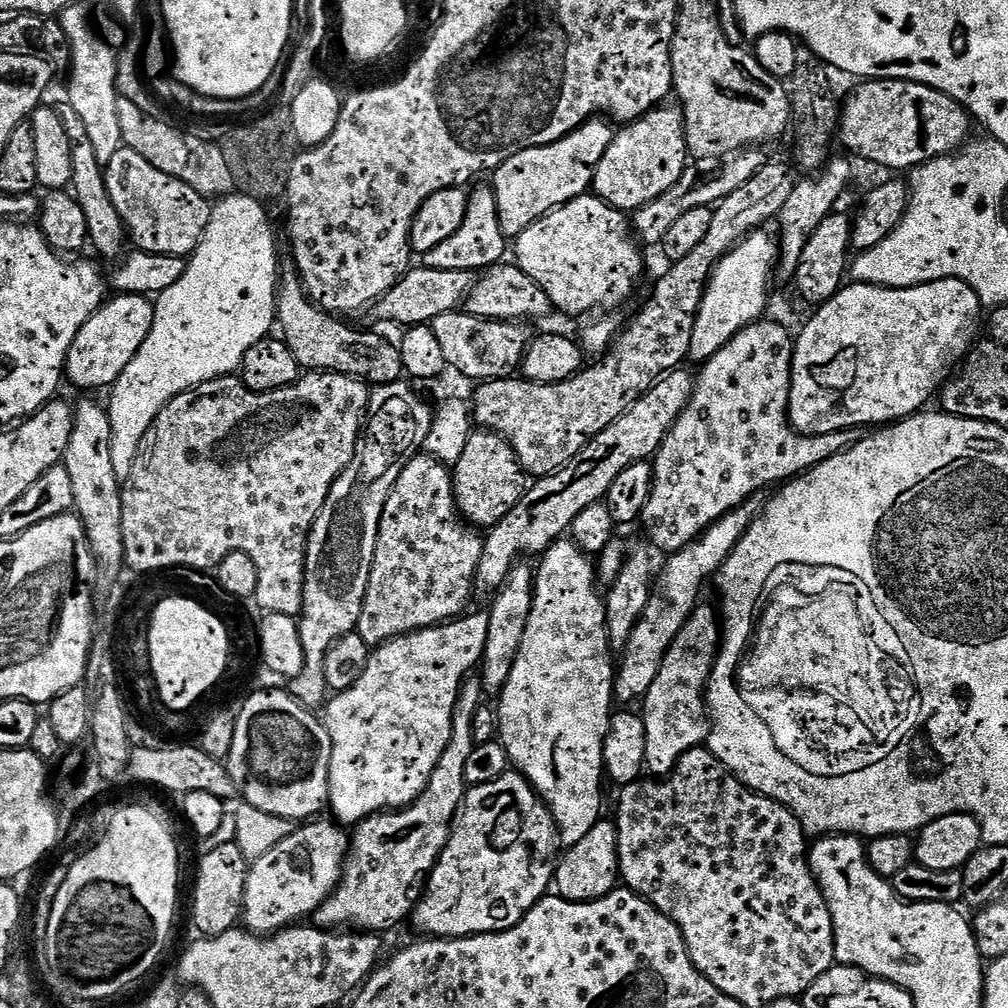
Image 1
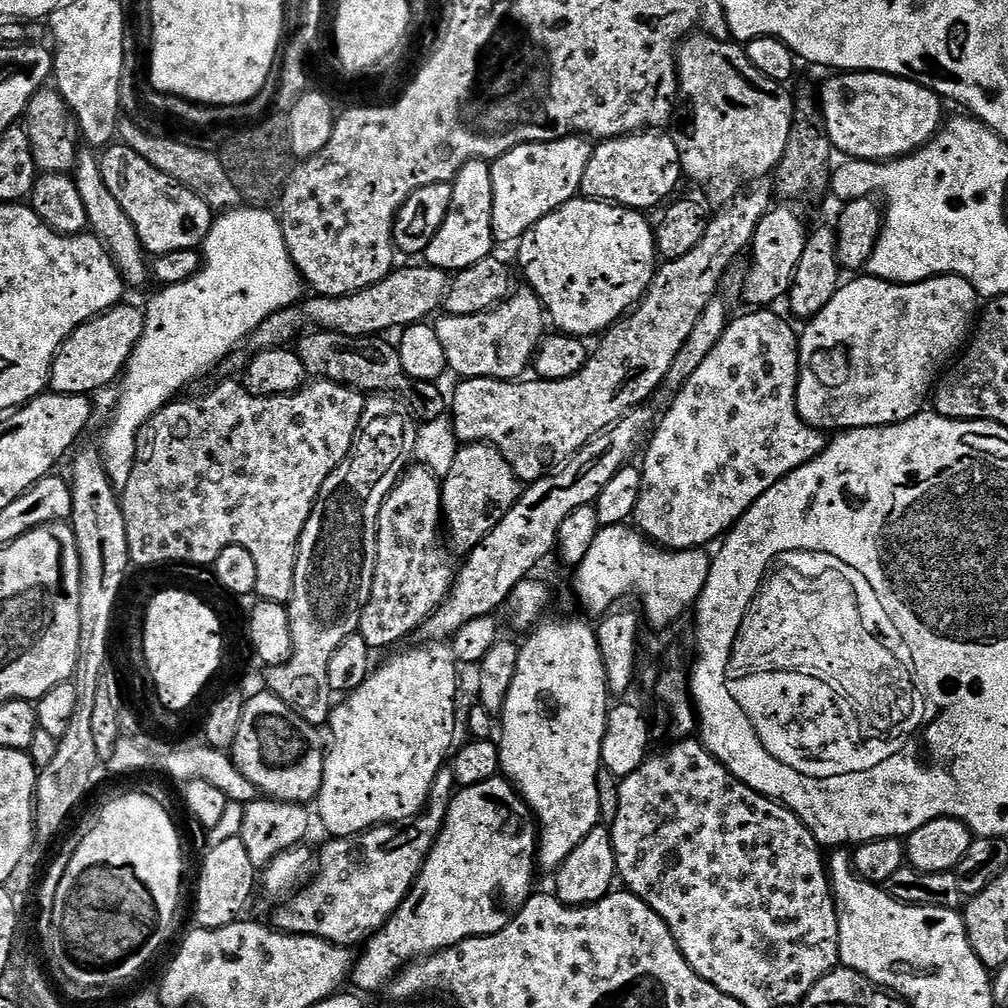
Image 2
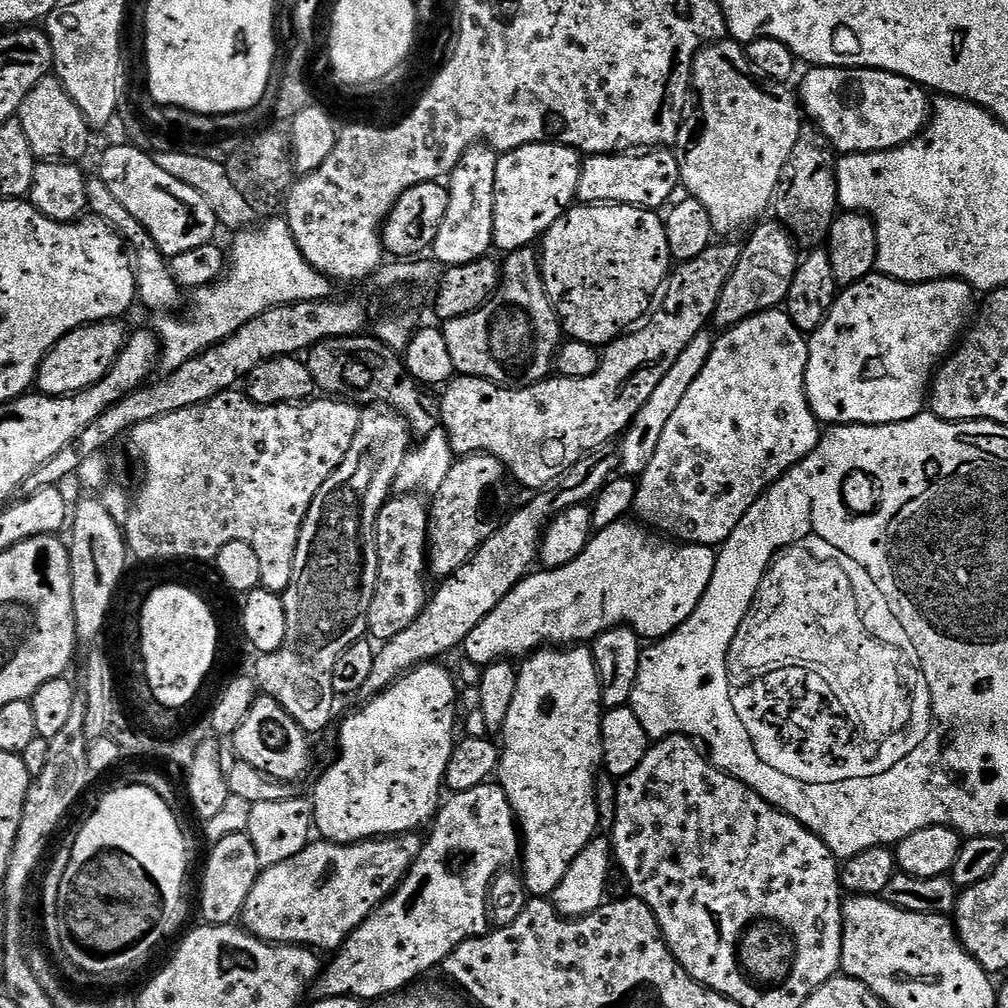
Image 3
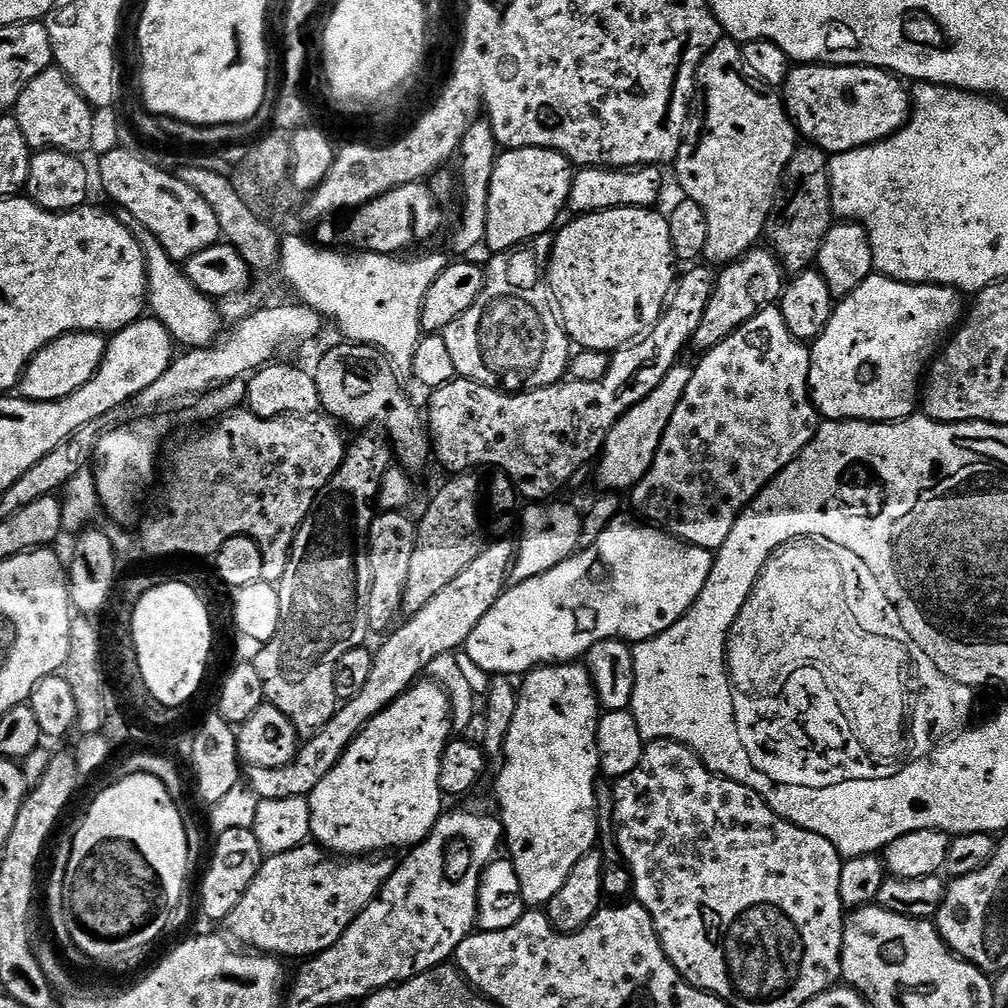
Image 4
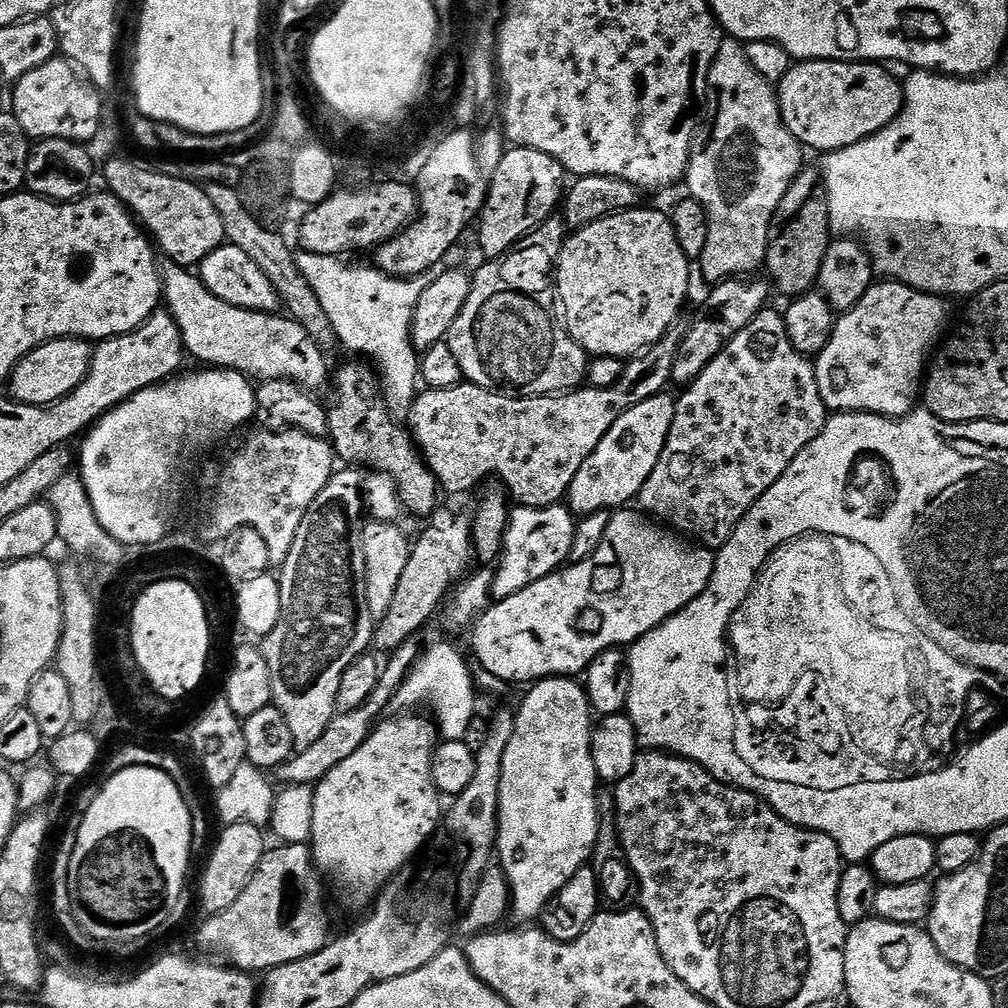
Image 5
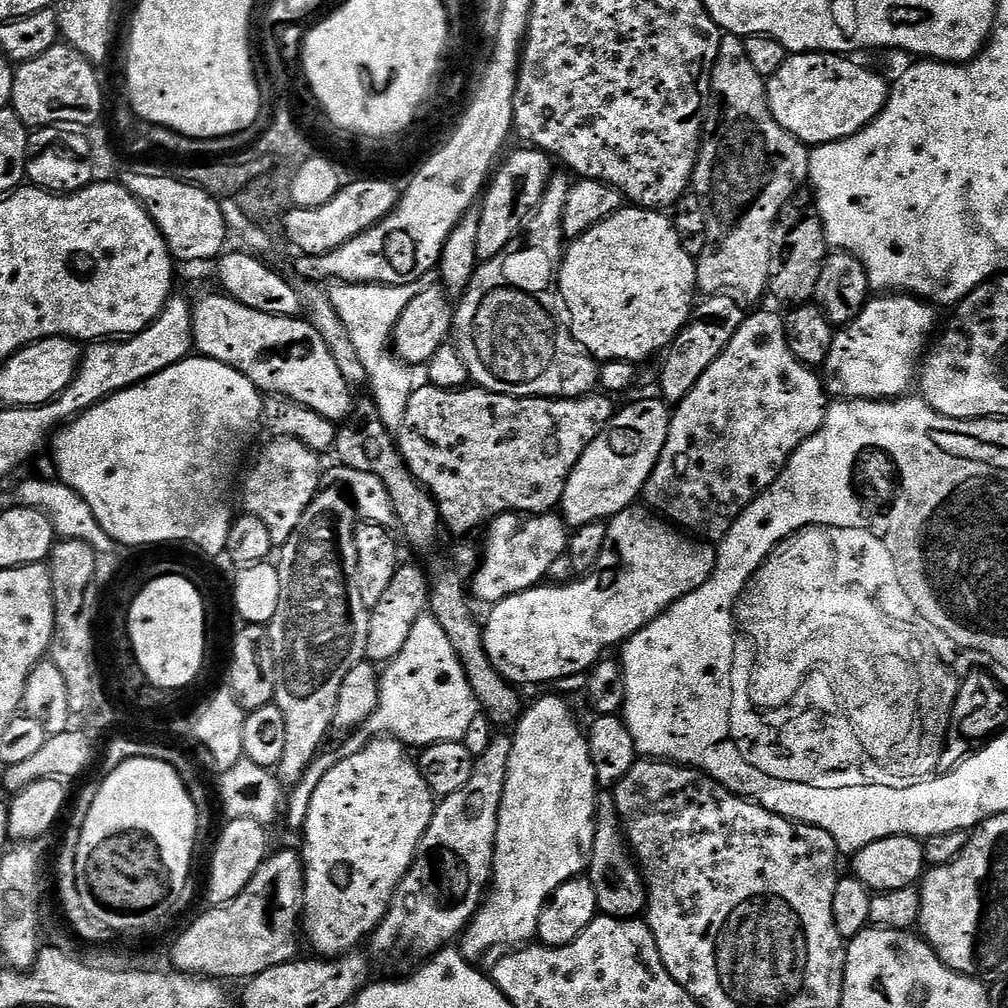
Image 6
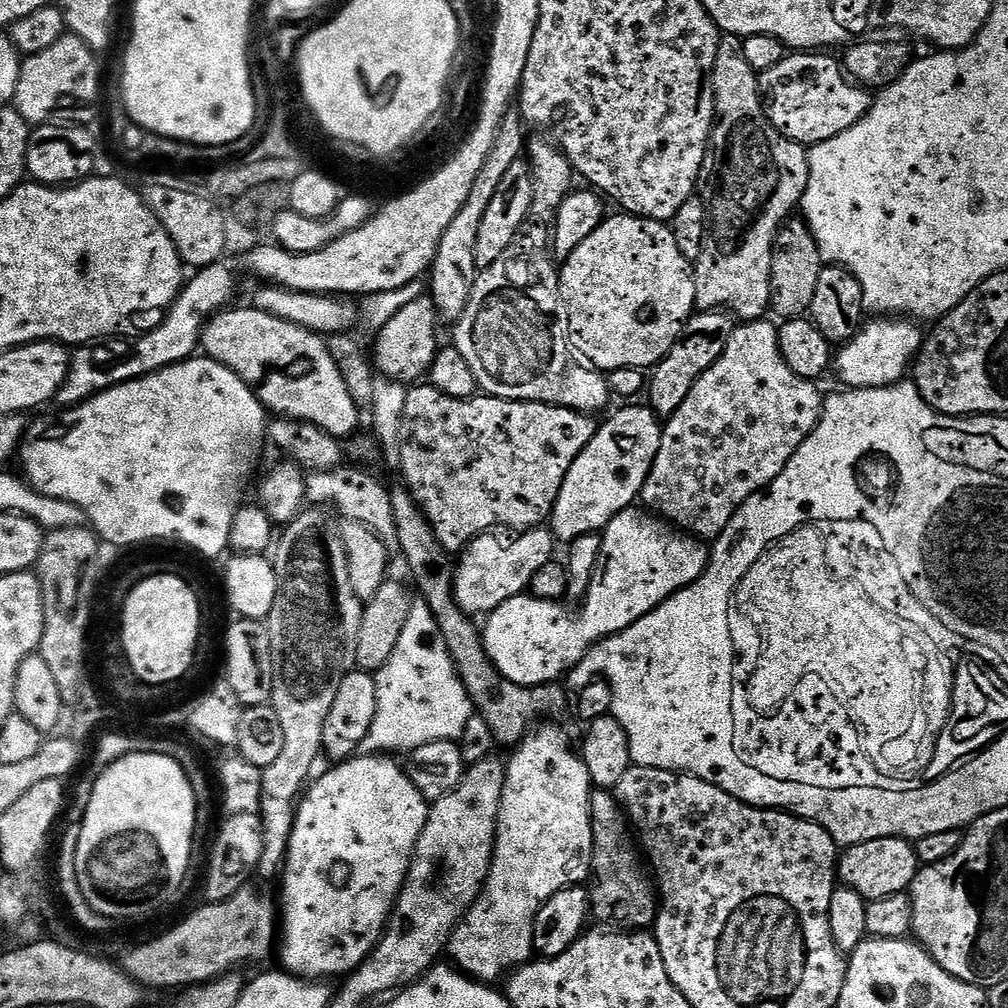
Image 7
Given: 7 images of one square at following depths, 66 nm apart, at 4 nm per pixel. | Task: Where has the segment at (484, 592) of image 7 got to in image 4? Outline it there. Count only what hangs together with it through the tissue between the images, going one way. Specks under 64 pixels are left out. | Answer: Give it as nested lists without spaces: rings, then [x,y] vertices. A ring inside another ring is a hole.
[[[532,502],[527,505],[528,509],[524,512],[524,533],[518,539],[518,555],[516,563],[512,565],[510,580],[513,585],[538,578],[546,574],[546,570],[554,570],[554,566],[576,555],[581,547],[580,535],[584,525],[581,509],[571,508],[568,504],[552,503],[556,502]]]

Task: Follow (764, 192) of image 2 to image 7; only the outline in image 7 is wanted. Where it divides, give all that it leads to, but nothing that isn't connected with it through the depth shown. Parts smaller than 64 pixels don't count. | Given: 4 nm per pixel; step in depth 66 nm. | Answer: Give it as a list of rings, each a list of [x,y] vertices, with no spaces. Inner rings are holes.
[[[424,382],[408,388],[406,410],[402,410],[398,471],[426,514],[438,542],[447,552],[456,554],[483,532],[500,528],[527,530],[543,525],[552,515],[570,466],[594,438],[596,419],[587,412],[559,408],[557,404],[536,404],[533,400],[503,400],[487,394],[459,400]]]

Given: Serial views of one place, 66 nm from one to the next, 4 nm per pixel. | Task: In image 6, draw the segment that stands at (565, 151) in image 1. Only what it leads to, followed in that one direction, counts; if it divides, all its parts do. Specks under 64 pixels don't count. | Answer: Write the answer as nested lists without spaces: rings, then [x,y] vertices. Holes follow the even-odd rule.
[[[524,146],[521,149],[521,152],[514,153],[508,161],[505,159],[495,169],[479,205],[478,254],[481,261],[492,260],[495,256],[499,256],[507,249],[508,243],[524,230],[525,224],[532,219],[533,212],[542,202],[548,177],[553,175],[553,161],[547,152],[531,146]]]

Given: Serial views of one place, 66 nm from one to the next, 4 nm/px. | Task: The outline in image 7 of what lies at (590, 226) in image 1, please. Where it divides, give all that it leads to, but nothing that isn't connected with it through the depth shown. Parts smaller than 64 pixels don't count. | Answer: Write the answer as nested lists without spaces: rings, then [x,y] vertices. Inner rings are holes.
[[[631,214],[619,215],[609,215],[604,219],[598,226],[598,230],[594,230],[594,234],[590,234],[590,238],[586,238],[586,242],[582,242],[582,246],[578,246],[578,250],[574,250],[574,254],[566,257],[563,261],[564,268],[562,264],[562,267],[559,269],[560,296],[564,299],[564,311],[568,318],[568,339],[571,340],[573,349],[591,367],[605,374],[619,368],[648,370],[659,364],[660,359],[670,350],[670,346],[674,346],[674,342],[682,335],[684,323],[691,318],[696,308],[696,278],[694,268],[690,261],[682,254],[682,250],[678,250],[678,242],[674,242],[674,234],[671,227],[667,223],[659,220],[646,220],[642,216]]]

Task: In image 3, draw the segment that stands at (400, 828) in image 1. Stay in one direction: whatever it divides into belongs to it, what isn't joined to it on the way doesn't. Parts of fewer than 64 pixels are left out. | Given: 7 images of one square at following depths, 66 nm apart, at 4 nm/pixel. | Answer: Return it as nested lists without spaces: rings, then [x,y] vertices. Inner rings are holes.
[[[416,832],[377,836],[356,844],[313,839],[292,858],[261,871],[250,898],[246,898],[243,927],[269,944],[298,944],[321,953],[335,953],[348,935],[362,926],[365,918],[404,881],[424,841],[425,837]]]

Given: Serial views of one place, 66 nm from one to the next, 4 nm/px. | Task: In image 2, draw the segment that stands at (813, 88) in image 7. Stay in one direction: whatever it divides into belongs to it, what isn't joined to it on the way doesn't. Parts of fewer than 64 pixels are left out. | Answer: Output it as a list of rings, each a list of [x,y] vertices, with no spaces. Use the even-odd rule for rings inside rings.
[[[840,72],[839,74],[832,74],[829,76],[832,77],[830,77],[821,88],[818,88],[820,113],[824,115],[826,130],[828,131],[828,137],[830,138],[833,149],[835,149],[837,153],[845,152],[843,154],[845,157],[853,160],[879,160],[883,162],[886,160],[897,160],[900,156],[909,156],[911,152],[917,152],[923,144],[928,143],[928,141],[940,131],[942,125],[945,123],[945,101],[937,92],[931,92],[929,88],[922,86],[916,80],[907,80],[901,76],[891,76],[890,74],[882,74],[881,72]]]

